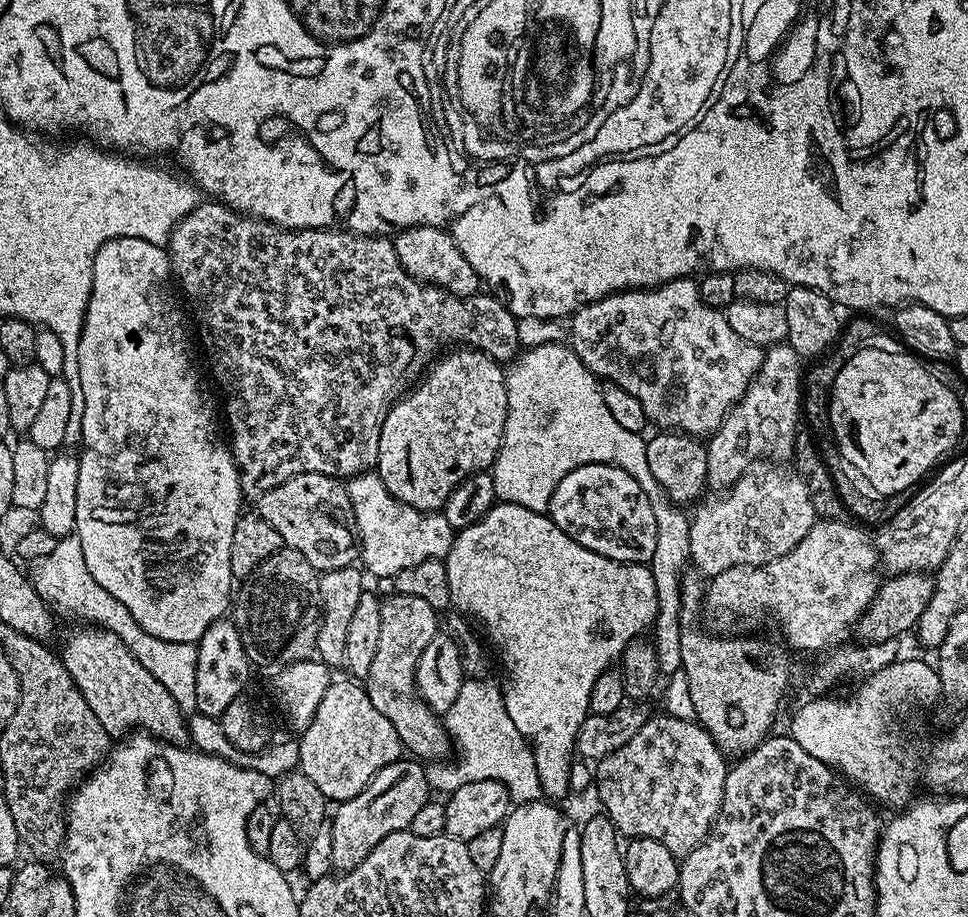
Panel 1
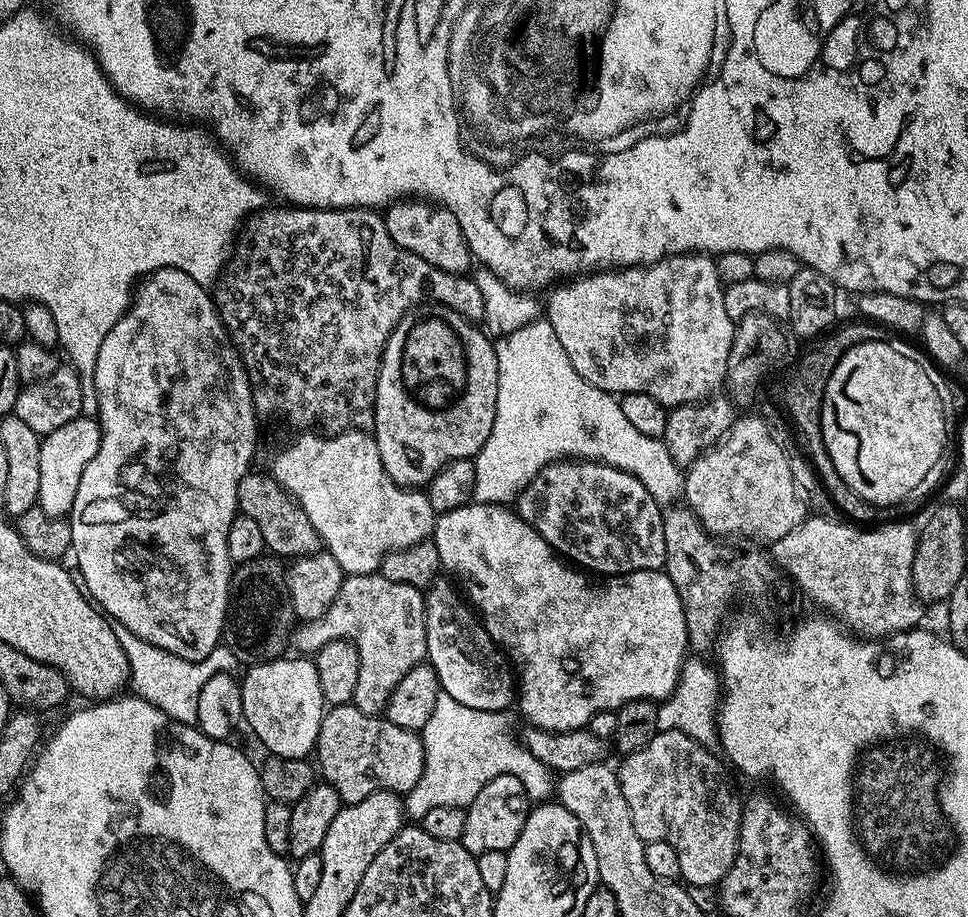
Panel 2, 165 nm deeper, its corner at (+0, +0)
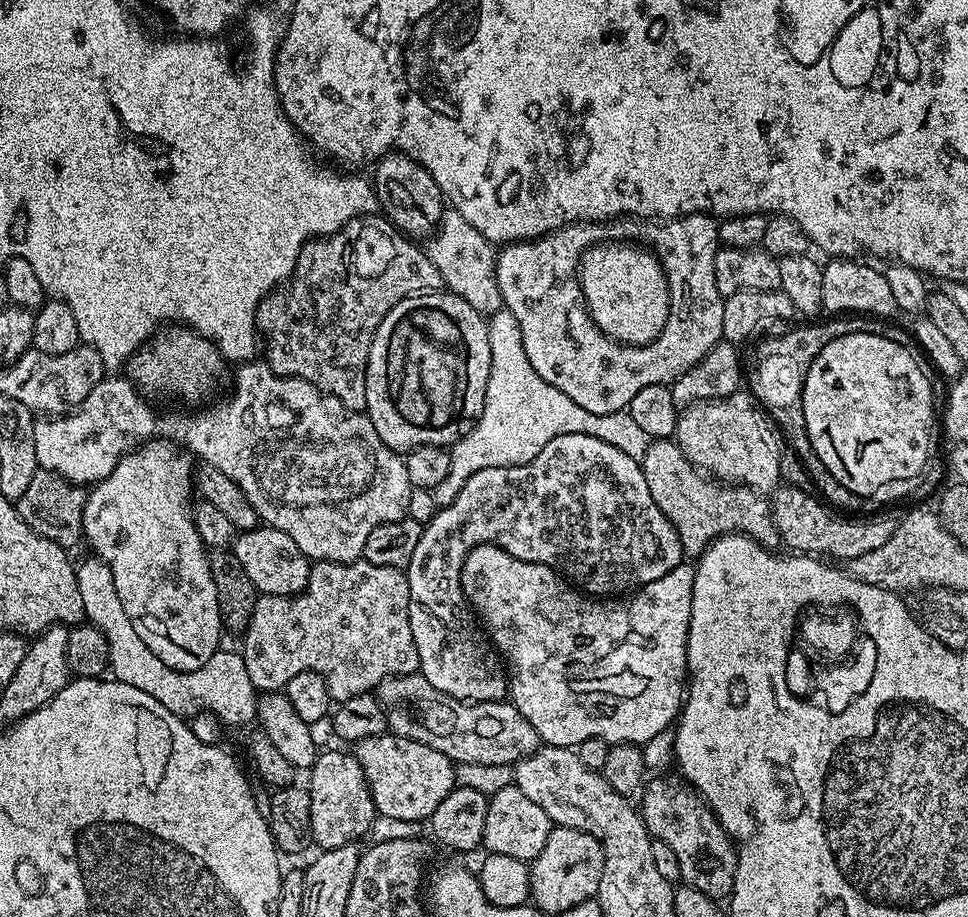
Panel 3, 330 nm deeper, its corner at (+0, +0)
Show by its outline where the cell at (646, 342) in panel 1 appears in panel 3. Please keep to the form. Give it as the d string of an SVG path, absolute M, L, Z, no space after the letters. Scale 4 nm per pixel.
M695 212L689 216L677 216L670 220L665 220L652 232L651 251L659 260L662 270L668 279L668 289L670 290L670 314L666 326L662 330L662 334L654 342L649 344L621 344L612 340L605 334L599 326L592 321L592 316L588 313L588 307L584 305L584 295L580 289L580 277L578 269L581 259L586 249L597 243L595 227L592 226L569 226L567 228L559 228L550 234L540 236L537 240L520 240L517 244L506 244L499 249L496 258L496 281L498 288L504 299L504 308L508 309L511 314L518 320L518 328L521 331L522 344L525 346L526 357L529 358L534 370L537 371L540 378L545 379L550 386L557 387L562 393L566 394L566 398L574 398L574 402L578 402L578 406L582 406L582 410L590 410L590 414L598 414L599 416L609 416L615 412L623 412L627 409L628 403L634 398L634 394L638 394L638 390L644 389L646 386L654 386L655 384L671 385L682 374L686 374L686 370L693 368L698 362L702 362L702 358L706 358L706 354L712 347L722 340L722 310L724 309L725 297L718 294L718 285L714 282L714 258L718 251L718 241L720 238L720 229L718 220L715 216Z

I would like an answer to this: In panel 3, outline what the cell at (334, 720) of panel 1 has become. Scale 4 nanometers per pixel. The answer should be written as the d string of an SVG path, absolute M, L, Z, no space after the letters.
M385 734L383 736L371 736L355 741L354 755L356 761L362 766L362 774L368 783L370 794L374 798L374 806L377 813L386 818L402 818L403 820L427 821L438 810L438 802L446 798L453 788L457 787L457 765L452 763L446 754L434 750L434 746L426 746L422 742L414 742L410 738Z

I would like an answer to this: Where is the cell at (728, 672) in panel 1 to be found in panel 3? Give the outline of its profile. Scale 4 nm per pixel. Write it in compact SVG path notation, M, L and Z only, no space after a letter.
M675 439L652 440L644 455L642 467L646 486L650 486L650 498L654 498L658 510L662 510L662 514L666 514L674 526L681 553L685 557L699 558L709 544L725 534L749 536L769 550L781 545L769 501L752 488L709 478L689 462Z

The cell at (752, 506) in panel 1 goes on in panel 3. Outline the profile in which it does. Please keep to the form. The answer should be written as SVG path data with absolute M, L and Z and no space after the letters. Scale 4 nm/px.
M747 391L683 409L676 422L674 439L694 467L721 482L752 488L761 494L775 493L781 487L782 437L776 425L768 419L767 412Z

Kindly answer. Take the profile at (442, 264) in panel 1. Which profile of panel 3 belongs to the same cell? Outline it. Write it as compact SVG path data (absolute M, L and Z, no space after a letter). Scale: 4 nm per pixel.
M399 150L387 152L380 157L375 161L375 168L376 203L387 220L409 238L431 237L440 227L440 219L446 211L446 201L430 170L426 170L418 162L414 162L414 158Z

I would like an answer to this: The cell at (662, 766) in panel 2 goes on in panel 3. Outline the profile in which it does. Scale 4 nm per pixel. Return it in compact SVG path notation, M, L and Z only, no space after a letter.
M676 774L648 784L643 794L644 801L639 801L638 811L644 817L644 825L653 840L666 842L666 846L678 854L680 880L687 887L702 890L707 896L727 897L734 886L736 846L703 796Z

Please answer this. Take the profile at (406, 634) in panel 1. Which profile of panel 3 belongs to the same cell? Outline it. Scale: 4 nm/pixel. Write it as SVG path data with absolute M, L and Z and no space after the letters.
M363 558L350 564L317 560L312 564L306 586L296 596L261 595L257 599L248 628L242 633L246 674L250 674L250 682L256 689L270 693L283 690L290 678L302 674L302 670L317 672L322 674L334 702L372 692L391 676L411 676L419 669L420 659L410 630L409 606L410 586L401 569L374 566Z

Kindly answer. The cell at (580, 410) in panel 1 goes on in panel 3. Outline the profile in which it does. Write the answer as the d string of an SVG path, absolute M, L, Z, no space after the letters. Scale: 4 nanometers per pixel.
M503 308L491 313L486 323L491 344L486 402L475 424L451 445L450 474L446 474L446 478L438 482L438 486L430 489L437 506L454 502L454 498L458 498L458 490L462 490L462 486L466 486L466 482L470 482L470 478L478 474L478 470L530 462L535 456L542 454L542 446L546 446L546 442L554 442L554 438L562 434L597 436L602 438L602 442L610 442L610 446L618 446L618 450L622 450L630 458L643 461L650 438L646 430L641 430L634 418L630 418L627 410L609 416L582 410L582 406L578 406L574 398L566 398L566 394L538 376L526 357L518 320L514 314Z

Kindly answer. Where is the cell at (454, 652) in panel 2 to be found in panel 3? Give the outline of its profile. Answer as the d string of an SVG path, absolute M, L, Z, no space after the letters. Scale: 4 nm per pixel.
M562 434L554 438L554 442L546 442L542 446L542 454L538 454L530 462L525 464L515 464L514 466L498 466L497 468L487 468L478 470L458 490L458 498L454 502L437 507L436 513L426 521L422 530L422 538L418 538L418 546L414 549L414 558L410 558L410 566L406 569L408 585L410 586L410 630L414 634L414 646L418 646L418 658L420 659L419 675L434 686L434 690L442 690L442 694L450 694L459 700L466 700L477 704L478 702L490 702L491 700L504 700L510 692L510 676L506 671L506 665L499 652L491 643L485 644L464 644L464 608L466 601L464 599L464 588L460 585L460 571L466 562L468 552L474 550L480 544L496 544L502 550L514 554L514 558L522 558L526 562L535 564L544 564L548 568L560 573L565 580L571 582L579 591L592 598L612 598L617 594L628 594L633 590L642 587L643 584L649 584L655 580L660 580L662 574L670 574L674 566L682 563L682 553L678 534L674 530L672 523L658 510L654 498L650 498L650 486L646 486L644 469L641 461L630 458L618 446L610 446L610 442L602 442L602 438L597 436L587 436L586 434Z

